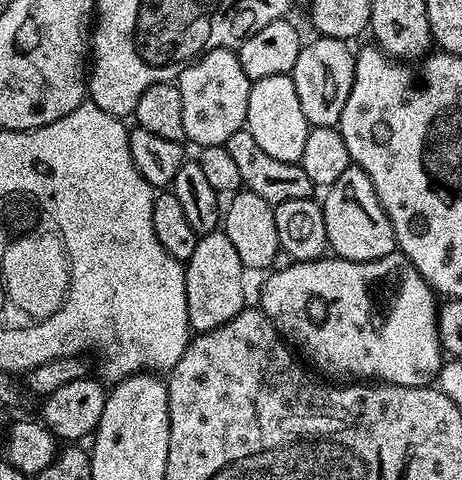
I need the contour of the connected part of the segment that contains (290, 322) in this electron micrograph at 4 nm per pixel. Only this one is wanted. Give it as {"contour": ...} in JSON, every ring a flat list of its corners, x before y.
{"contour":[[396,250,384,258,376,258,368,262,323,258,320,260,300,260,287,263,287,265,287,268,282,268,279,272,271,271,269,273,271,276,263,282,260,307,262,313,278,327,283,340,295,349,303,348,307,356,305,356,305,359,307,361,310,359,311,362,323,372,319,372,323,377,333,378,338,382,381,382,383,384,412,386,413,388,424,388,433,385,435,381,437,381,438,372,444,363,442,344,438,340,438,310,440,304,436,299,434,289,431,288,429,282,418,273,416,266,412,266,412,262,408,257]]}

